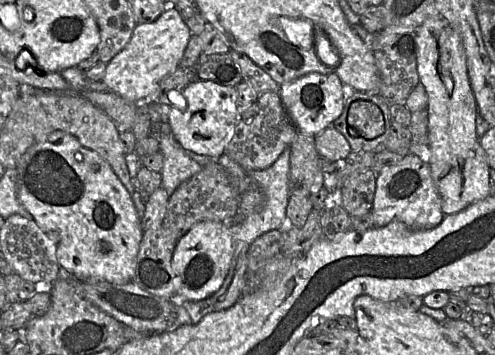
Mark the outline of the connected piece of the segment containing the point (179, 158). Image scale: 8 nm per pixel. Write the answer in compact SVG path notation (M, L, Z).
M166 119L162 121L161 132L158 132L157 136L160 144L159 151L163 155L162 186L171 195L180 184L199 173L203 167L180 146L169 132Z

